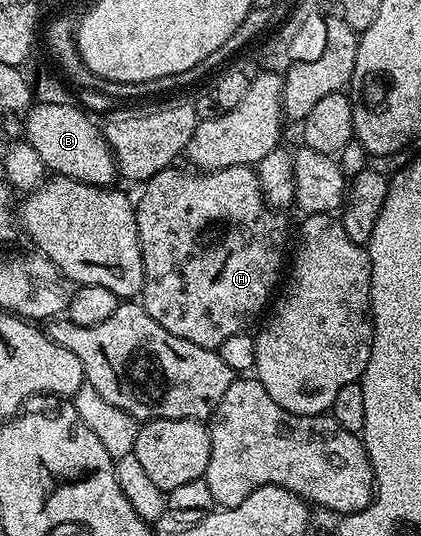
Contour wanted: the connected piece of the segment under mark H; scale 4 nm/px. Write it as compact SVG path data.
M239 165L192 173L176 168L158 171L158 175L143 182L144 194L134 205L138 227L136 243L140 246L144 272L144 285L138 297L150 319L166 327L170 335L198 343L198 347L219 350L230 335L245 332L248 324L269 308L272 288L281 284L286 269L284 248L288 245L288 221L284 217L287 216L264 202L255 168Z

